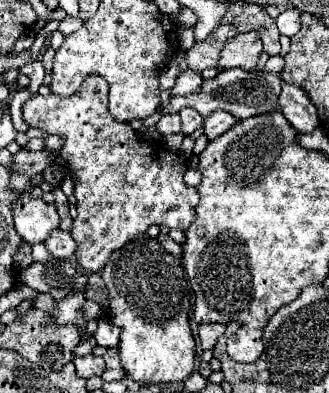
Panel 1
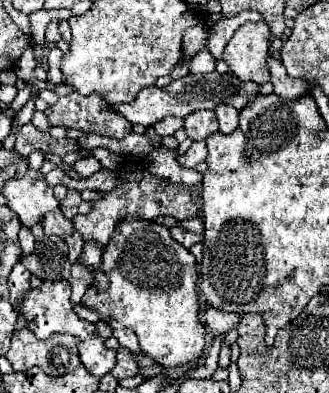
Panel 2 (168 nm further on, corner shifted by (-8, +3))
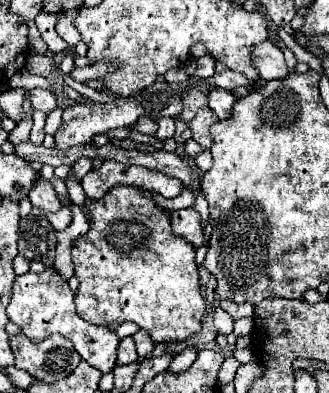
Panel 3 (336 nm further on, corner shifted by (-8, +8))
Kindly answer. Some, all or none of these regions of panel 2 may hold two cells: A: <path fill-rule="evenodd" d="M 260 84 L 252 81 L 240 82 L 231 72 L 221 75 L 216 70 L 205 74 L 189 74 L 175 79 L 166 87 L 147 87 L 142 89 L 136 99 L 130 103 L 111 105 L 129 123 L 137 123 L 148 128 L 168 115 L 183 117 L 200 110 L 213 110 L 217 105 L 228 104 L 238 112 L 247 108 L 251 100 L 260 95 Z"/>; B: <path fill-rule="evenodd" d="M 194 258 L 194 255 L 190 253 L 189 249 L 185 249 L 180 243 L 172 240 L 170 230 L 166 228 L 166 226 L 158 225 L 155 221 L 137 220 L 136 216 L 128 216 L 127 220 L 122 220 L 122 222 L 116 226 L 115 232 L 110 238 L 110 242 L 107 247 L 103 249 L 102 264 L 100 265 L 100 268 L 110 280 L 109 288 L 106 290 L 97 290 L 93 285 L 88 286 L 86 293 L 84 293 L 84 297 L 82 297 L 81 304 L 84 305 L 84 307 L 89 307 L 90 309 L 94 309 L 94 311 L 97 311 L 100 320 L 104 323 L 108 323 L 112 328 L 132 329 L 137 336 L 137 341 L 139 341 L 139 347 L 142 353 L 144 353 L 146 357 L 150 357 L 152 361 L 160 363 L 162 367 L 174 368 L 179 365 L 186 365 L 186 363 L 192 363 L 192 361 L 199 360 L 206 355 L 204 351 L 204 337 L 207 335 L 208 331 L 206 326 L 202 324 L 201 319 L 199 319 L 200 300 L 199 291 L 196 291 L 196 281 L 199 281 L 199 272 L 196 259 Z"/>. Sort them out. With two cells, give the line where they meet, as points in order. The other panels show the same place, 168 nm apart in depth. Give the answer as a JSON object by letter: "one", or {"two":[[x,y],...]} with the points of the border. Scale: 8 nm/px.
{"A":"one","B":"one"}

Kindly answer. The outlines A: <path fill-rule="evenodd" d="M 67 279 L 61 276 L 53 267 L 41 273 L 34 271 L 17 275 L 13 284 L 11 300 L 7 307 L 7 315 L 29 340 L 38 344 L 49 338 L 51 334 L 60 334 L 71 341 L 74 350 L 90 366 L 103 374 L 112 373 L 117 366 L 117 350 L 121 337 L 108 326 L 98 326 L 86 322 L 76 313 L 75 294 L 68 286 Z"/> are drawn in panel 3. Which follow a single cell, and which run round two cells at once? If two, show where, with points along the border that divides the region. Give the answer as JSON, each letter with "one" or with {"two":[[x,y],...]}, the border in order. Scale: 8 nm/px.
{"A":"one"}

